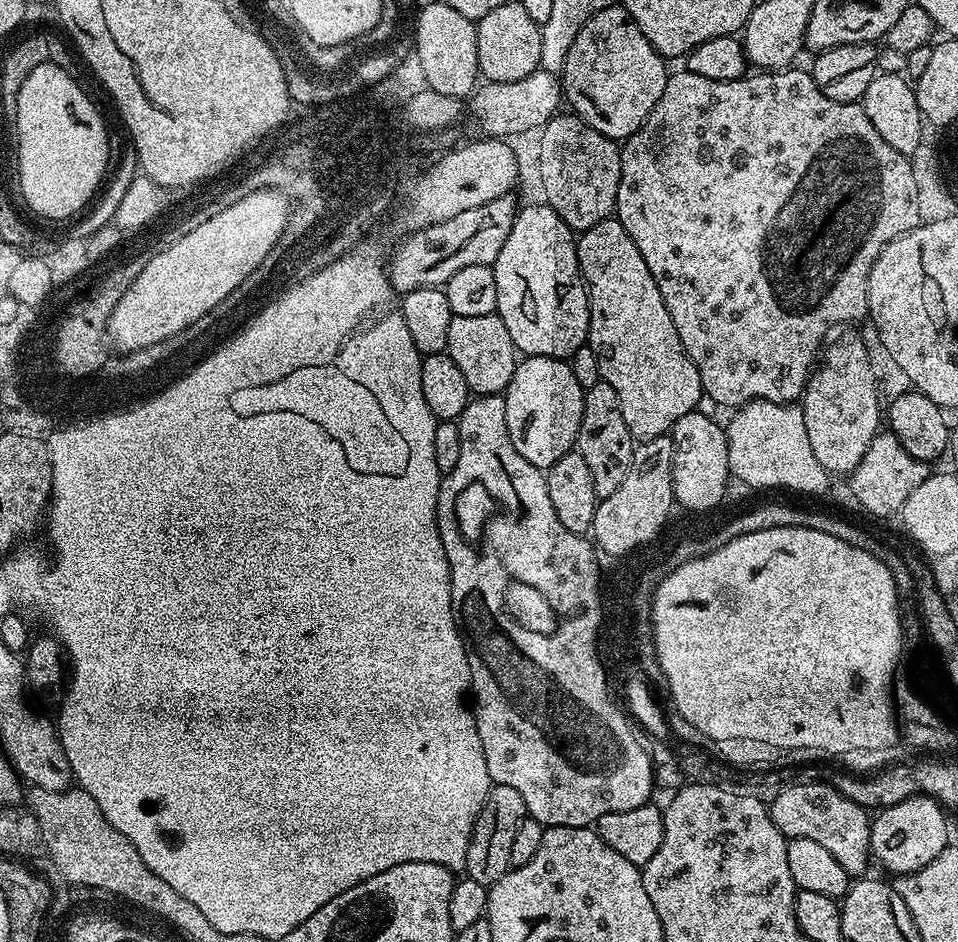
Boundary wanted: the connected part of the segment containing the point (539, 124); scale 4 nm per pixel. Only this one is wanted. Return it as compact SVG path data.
M545 70L531 72L518 82L484 82L473 91L466 104L466 112L472 115L476 128L484 138L512 138L519 132L543 129L557 115L560 104L560 88L556 80Z

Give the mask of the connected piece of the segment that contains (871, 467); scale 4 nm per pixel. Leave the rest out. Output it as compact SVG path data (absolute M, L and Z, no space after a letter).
M891 430L876 433L862 462L850 474L852 496L872 516L892 516L901 511L904 503L930 475L930 468L923 460L910 458Z

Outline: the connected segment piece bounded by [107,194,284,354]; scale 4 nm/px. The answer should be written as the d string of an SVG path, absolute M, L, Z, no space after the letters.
M253 196L246 198L244 205L236 204L236 209L233 212L228 209L222 211L220 214L216 214L208 222L203 223L203 227L197 229L191 235L185 237L178 237L173 239L167 246L161 247L160 251L156 253L156 256L146 260L144 262L144 268L138 274L138 278L134 278L134 282L126 290L126 294L122 294L122 298L118 302L118 306L114 306L114 314L108 319L107 335L121 348L121 353L127 354L134 351L142 350L143 347L153 346L153 344L162 342L164 339L170 338L172 335L178 335L180 333L189 331L196 325L198 320L202 318L208 311L214 310L216 306L231 291L236 287L241 286L242 282L251 272L263 262L263 259L270 254L271 248L279 240L279 236L284 232L284 199L280 196Z

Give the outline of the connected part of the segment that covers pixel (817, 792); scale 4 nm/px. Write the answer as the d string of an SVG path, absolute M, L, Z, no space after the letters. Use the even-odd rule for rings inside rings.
M831 783L792 784L770 800L770 811L774 826L778 826L785 838L810 838L813 842L819 842L824 849L830 850L830 854L834 854L834 858L838 858L842 870L846 870L849 877L863 877L868 863L873 863L869 809L846 798Z

